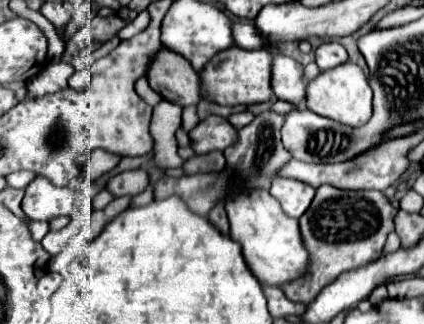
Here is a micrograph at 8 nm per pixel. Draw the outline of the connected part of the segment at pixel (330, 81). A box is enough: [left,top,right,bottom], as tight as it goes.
[305,63,373,127]

